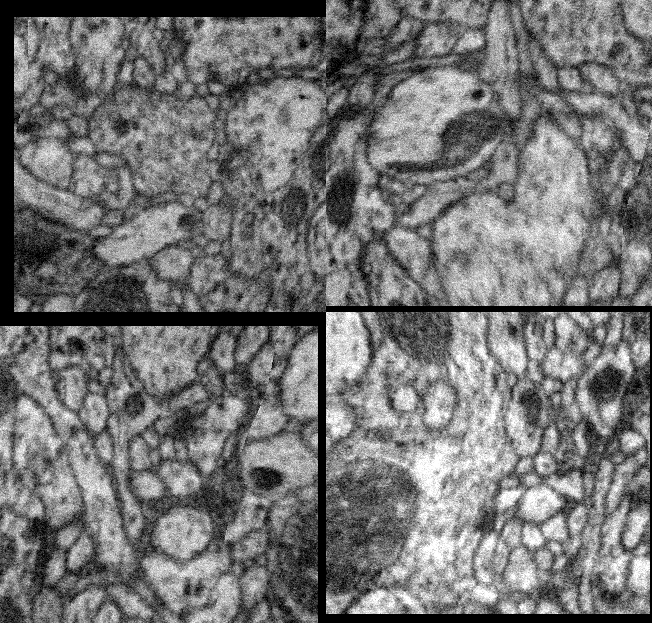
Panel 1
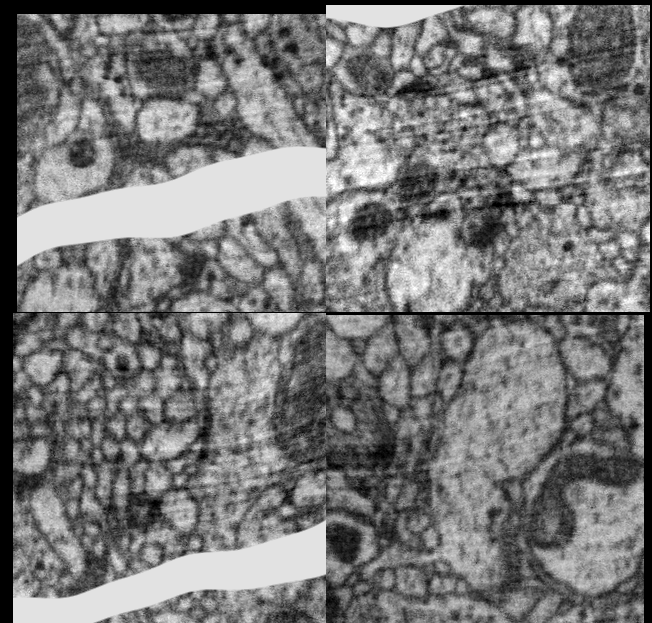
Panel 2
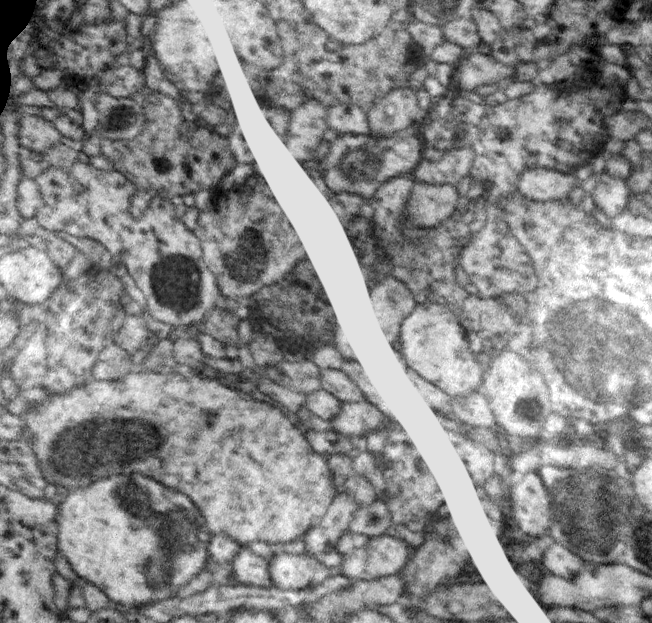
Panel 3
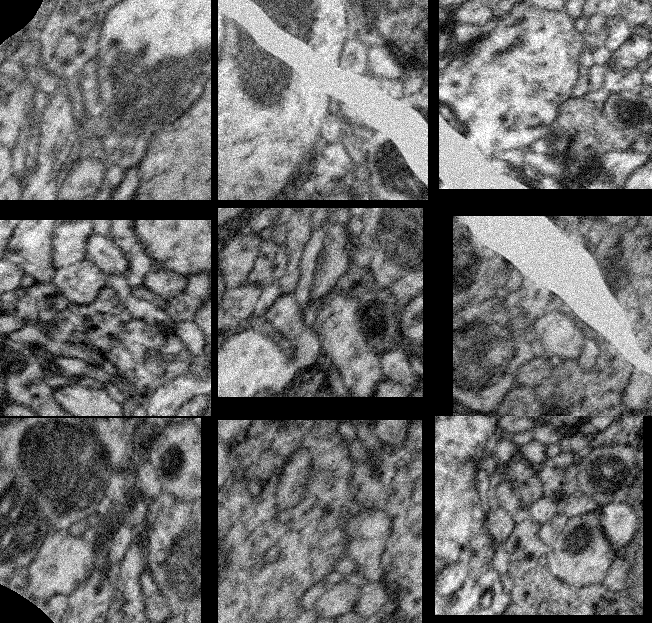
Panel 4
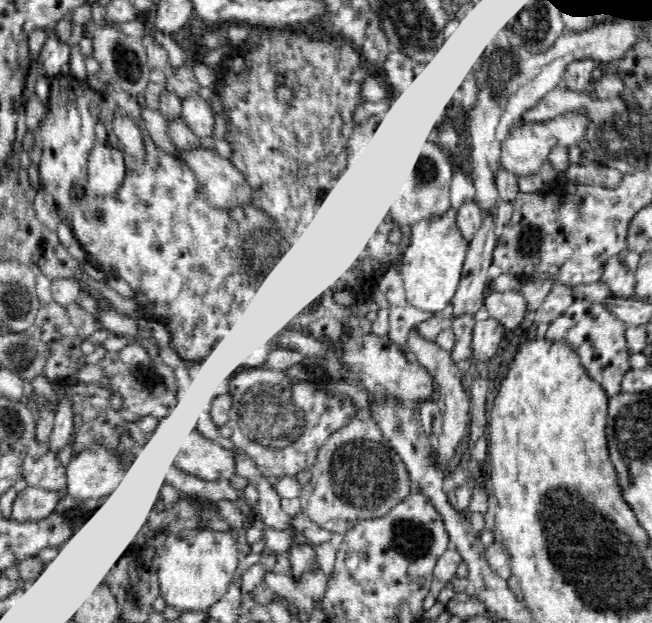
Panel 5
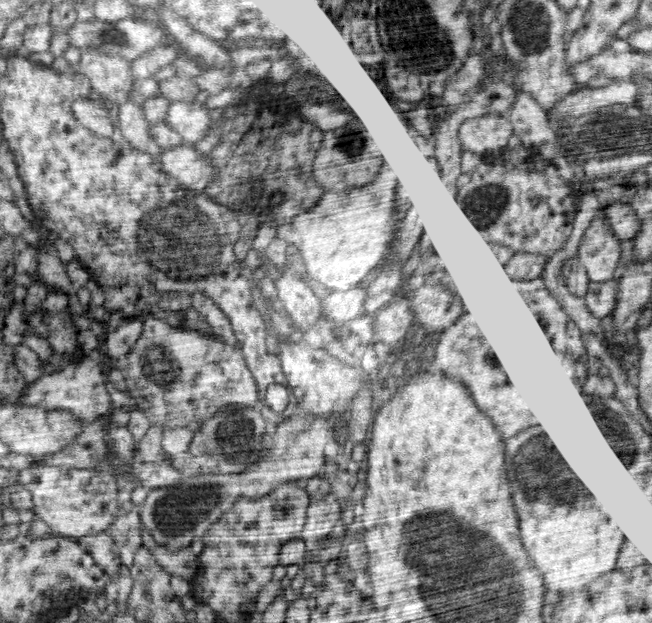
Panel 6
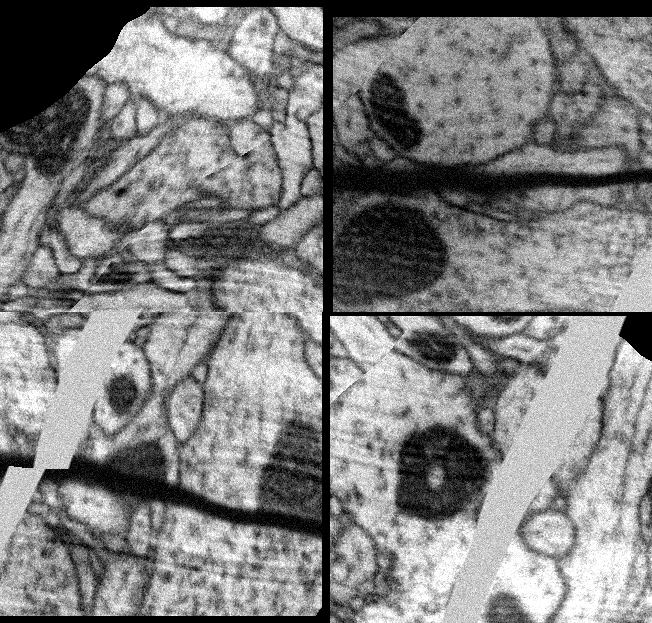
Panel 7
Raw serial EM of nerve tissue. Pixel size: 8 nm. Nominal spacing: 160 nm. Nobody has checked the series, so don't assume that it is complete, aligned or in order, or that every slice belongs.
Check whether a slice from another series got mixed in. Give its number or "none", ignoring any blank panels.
7

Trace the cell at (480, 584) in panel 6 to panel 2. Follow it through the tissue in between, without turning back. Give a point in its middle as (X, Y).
(506, 417)

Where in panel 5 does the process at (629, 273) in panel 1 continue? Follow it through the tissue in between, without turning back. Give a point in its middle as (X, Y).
(468, 300)

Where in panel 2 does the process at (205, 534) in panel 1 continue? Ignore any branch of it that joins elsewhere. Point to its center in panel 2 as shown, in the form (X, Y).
(164, 120)

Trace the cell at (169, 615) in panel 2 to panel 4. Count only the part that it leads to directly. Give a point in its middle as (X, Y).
(391, 424)

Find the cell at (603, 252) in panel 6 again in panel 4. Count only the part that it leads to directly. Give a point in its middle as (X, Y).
(70, 236)

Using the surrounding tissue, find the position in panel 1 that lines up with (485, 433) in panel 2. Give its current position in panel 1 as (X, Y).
(527, 226)

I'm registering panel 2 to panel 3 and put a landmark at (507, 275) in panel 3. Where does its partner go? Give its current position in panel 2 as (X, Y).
(286, 512)

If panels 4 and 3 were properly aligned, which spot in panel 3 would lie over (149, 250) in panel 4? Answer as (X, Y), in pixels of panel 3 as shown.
(303, 509)

